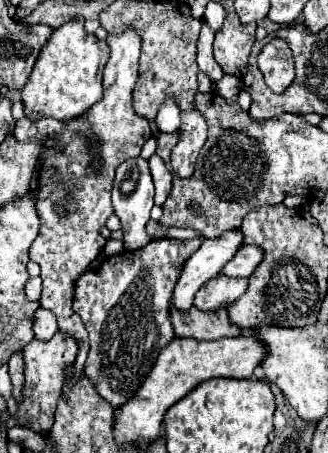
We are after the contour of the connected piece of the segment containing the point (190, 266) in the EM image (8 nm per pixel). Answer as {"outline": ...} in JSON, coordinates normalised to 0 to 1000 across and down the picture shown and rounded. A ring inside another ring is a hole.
{"outline":[[[732,508],[683,512],[671,525],[622,530],[616,543],[561,578],[555,605],[530,631],[524,671],[543,684],[573,684],[591,667],[591,649],[610,640],[616,627],[628,627],[640,614],[665,609],[689,578],[720,565],[720,552],[744,539],[744,517]]]}

